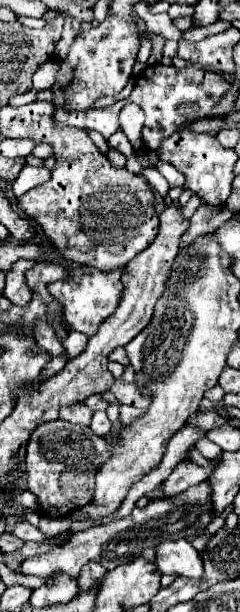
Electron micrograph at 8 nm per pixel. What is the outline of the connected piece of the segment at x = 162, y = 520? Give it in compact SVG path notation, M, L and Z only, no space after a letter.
M204 480L198 486L188 488L186 492L174 496L174 498L162 498L148 502L144 508L134 508L130 516L122 520L114 520L106 526L96 526L84 532L76 532L72 540L48 554L28 558L22 566L24 574L34 574L40 578L48 578L54 572L66 572L70 576L79 576L82 566L86 562L100 562L108 570L114 570L120 564L126 564L140 556L146 548L156 546L158 542L166 540L194 540L196 536L202 536L208 528L208 524L214 518L212 508L212 494L210 494L210 480Z

